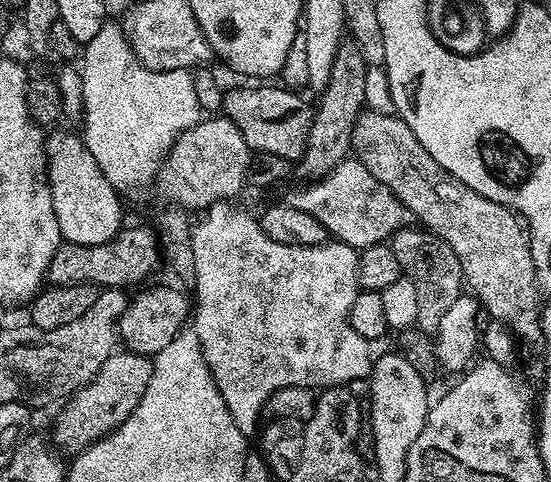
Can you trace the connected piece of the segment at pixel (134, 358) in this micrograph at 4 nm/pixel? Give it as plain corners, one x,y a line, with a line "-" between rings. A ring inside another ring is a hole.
112,352
91,383
82,386
63,402
64,410
57,415
56,426
51,433
54,441
56,436
55,444
65,454
75,455
115,431
142,403
142,395
146,395
146,387
150,387
150,375
154,375
152,363
153,358
143,353

